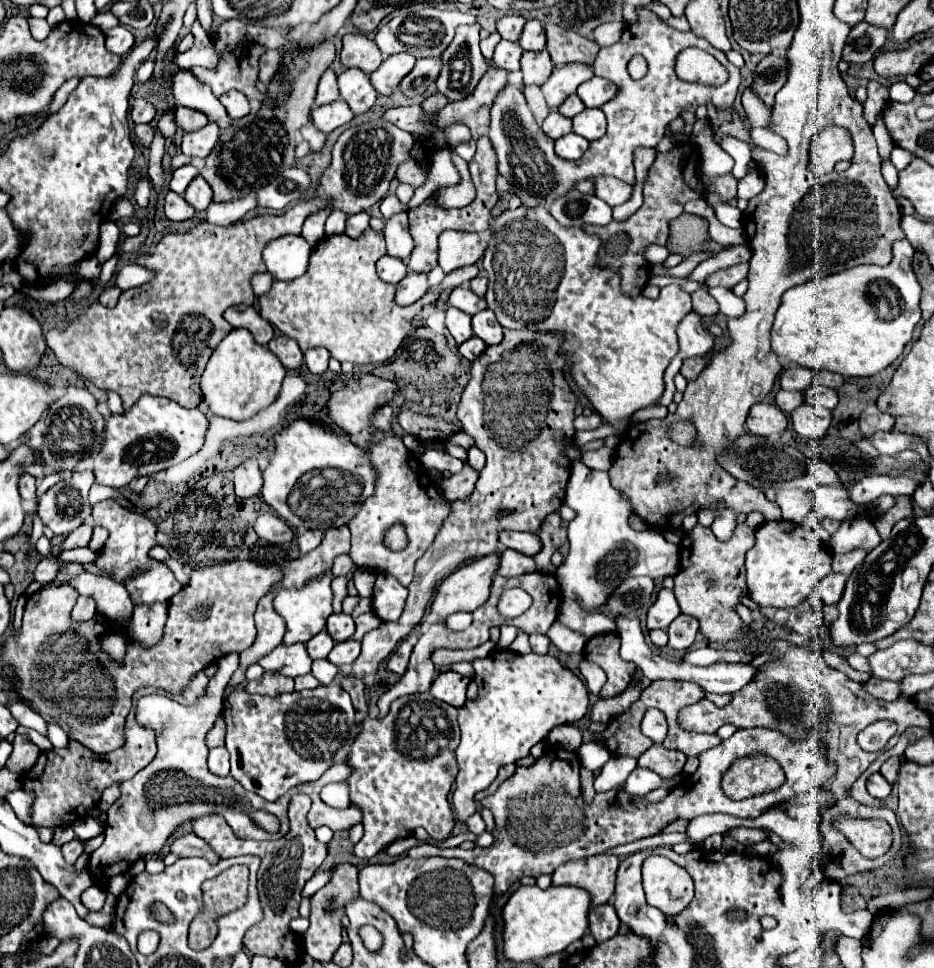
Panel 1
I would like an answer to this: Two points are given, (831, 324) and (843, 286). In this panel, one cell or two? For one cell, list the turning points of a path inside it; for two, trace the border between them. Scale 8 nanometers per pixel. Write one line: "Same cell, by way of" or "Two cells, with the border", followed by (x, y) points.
Same cell, by way of (838, 306)

